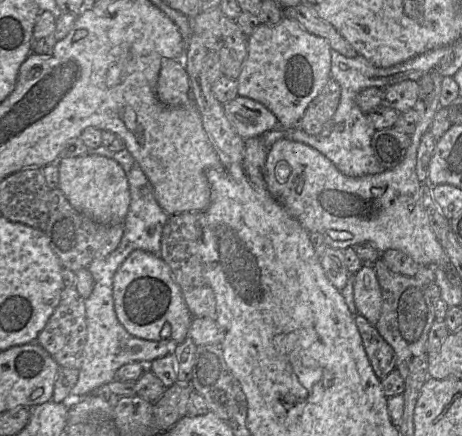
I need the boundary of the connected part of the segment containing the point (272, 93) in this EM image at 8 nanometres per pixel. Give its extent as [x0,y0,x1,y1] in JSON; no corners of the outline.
[238,17,331,130]

